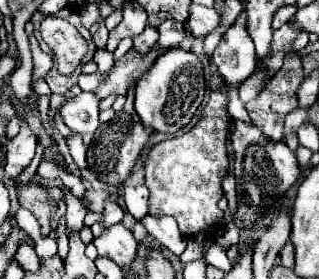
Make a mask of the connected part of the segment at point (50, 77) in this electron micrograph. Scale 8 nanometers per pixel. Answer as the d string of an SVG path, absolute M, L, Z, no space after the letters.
M51 68L49 72L47 72L47 76L45 76L45 82L49 84L49 88L51 88L51 92L67 92L71 86L75 86L77 84L77 76L79 76L79 70L75 70L73 74L69 74L69 76L61 76L55 68Z

